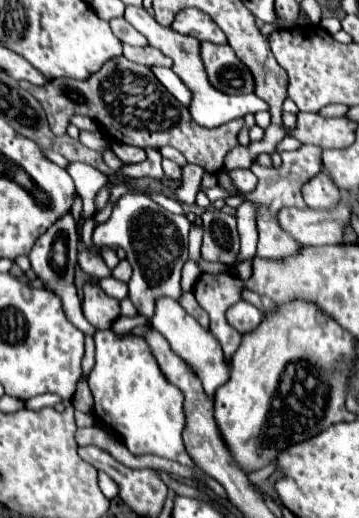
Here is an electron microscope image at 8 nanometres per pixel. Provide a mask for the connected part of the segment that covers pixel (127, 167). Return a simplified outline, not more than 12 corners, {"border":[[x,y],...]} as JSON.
{"border":[[145,150],[147,160],[123,164],[121,174],[133,178],[165,178],[161,158]]}

